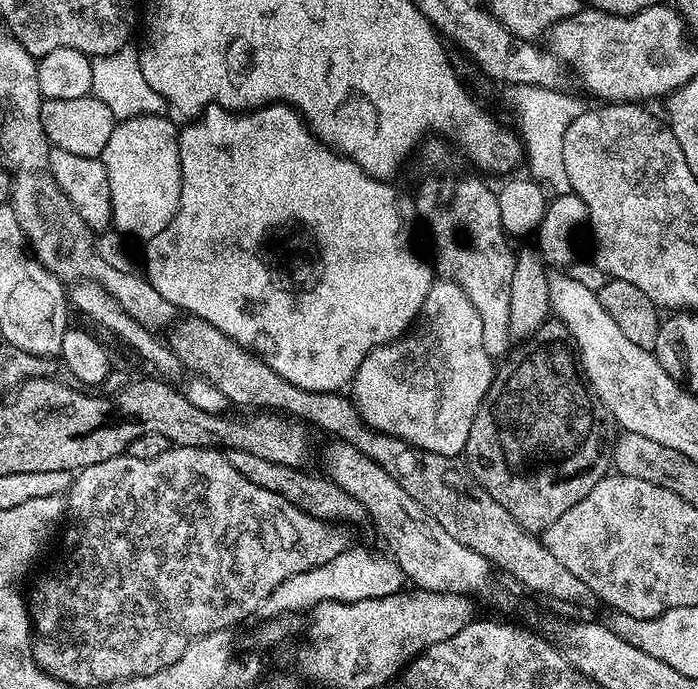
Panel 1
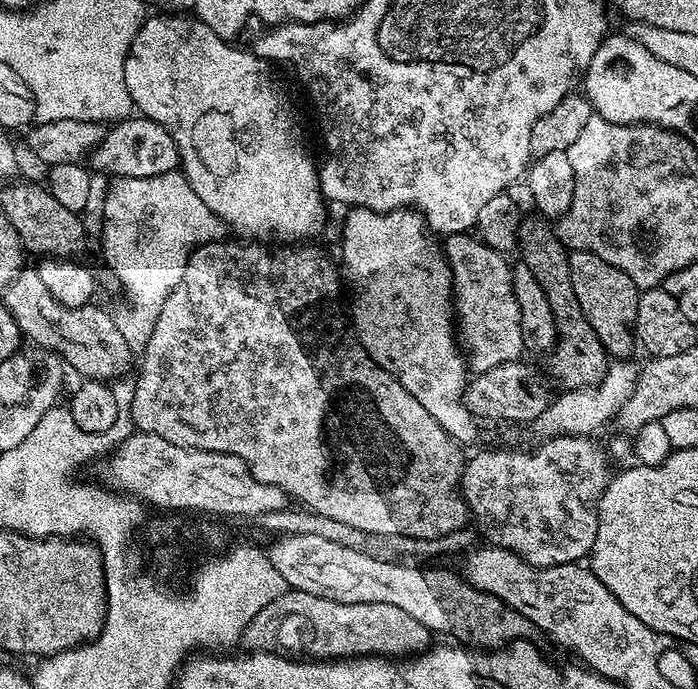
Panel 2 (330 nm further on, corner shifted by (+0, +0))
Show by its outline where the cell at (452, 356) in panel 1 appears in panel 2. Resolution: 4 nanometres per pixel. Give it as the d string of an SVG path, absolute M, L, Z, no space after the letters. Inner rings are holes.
M455 232L452 236L444 236L442 242L442 256L448 261L448 271L452 274L454 320L458 325L459 339L466 349L467 363L476 372L485 372L502 362L517 359L525 351L525 346L522 342L522 322L518 302L514 296L512 264L508 260L509 257L505 253L495 252L489 244L468 232Z

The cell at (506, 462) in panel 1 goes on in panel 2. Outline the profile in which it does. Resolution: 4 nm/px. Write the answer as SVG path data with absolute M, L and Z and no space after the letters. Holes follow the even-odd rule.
M525 215L521 219L520 229L516 235L516 248L518 253L520 252L519 263L526 265L530 274L538 278L538 286L542 286L542 292L546 294L546 300L550 302L550 310L554 314L556 342L547 353L546 372L557 385L561 384L561 389L588 388L606 375L610 357L598 334L594 334L590 322L586 322L582 306L578 306L578 294L574 294L574 282L570 282L569 249L564 247L549 217L531 215Z

